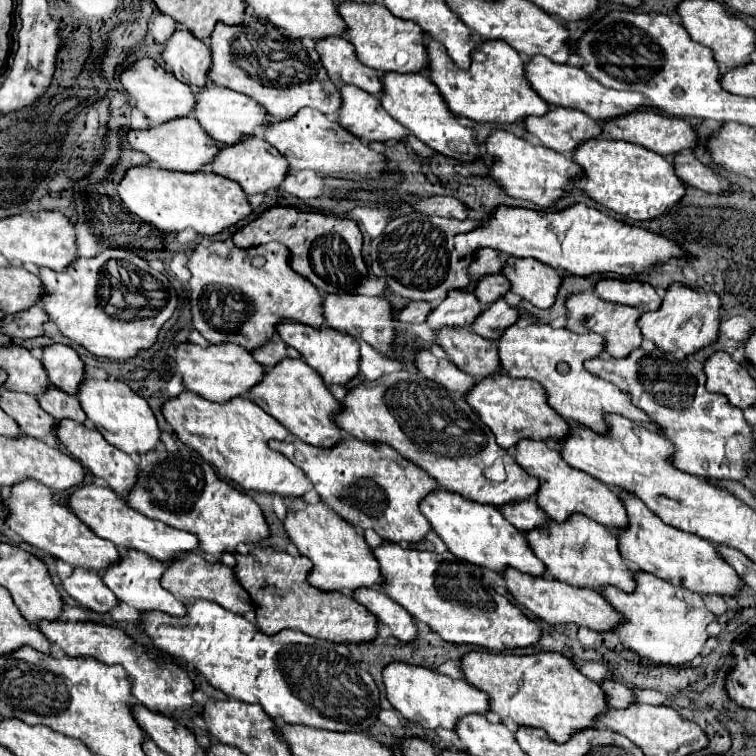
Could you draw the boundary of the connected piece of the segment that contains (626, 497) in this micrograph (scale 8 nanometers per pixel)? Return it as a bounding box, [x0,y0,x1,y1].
[615,491,743,595]

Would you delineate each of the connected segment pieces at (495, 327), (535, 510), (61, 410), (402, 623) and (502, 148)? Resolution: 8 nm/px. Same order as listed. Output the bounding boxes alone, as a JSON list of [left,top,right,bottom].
[[471,299,519,339],[499,501,547,531],[39,385,87,421],[351,587,417,641],[485,129,581,209]]

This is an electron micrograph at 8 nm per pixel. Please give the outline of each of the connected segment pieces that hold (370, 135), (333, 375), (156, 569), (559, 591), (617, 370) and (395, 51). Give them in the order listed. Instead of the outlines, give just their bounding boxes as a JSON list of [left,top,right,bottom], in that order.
[[339,85,411,141],[277,321,359,385],[101,549,185,615],[501,567,621,631],[585,343,753,481],[339,1,427,73]]

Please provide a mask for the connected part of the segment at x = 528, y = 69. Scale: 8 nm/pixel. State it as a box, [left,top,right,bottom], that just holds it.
[523,55,647,121]

